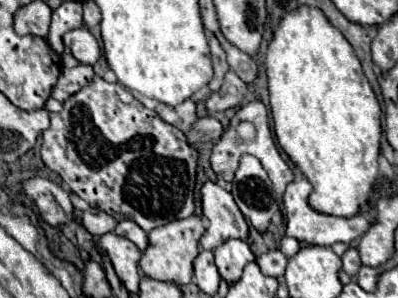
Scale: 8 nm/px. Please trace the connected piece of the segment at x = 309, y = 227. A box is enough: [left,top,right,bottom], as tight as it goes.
[281,179,375,247]

